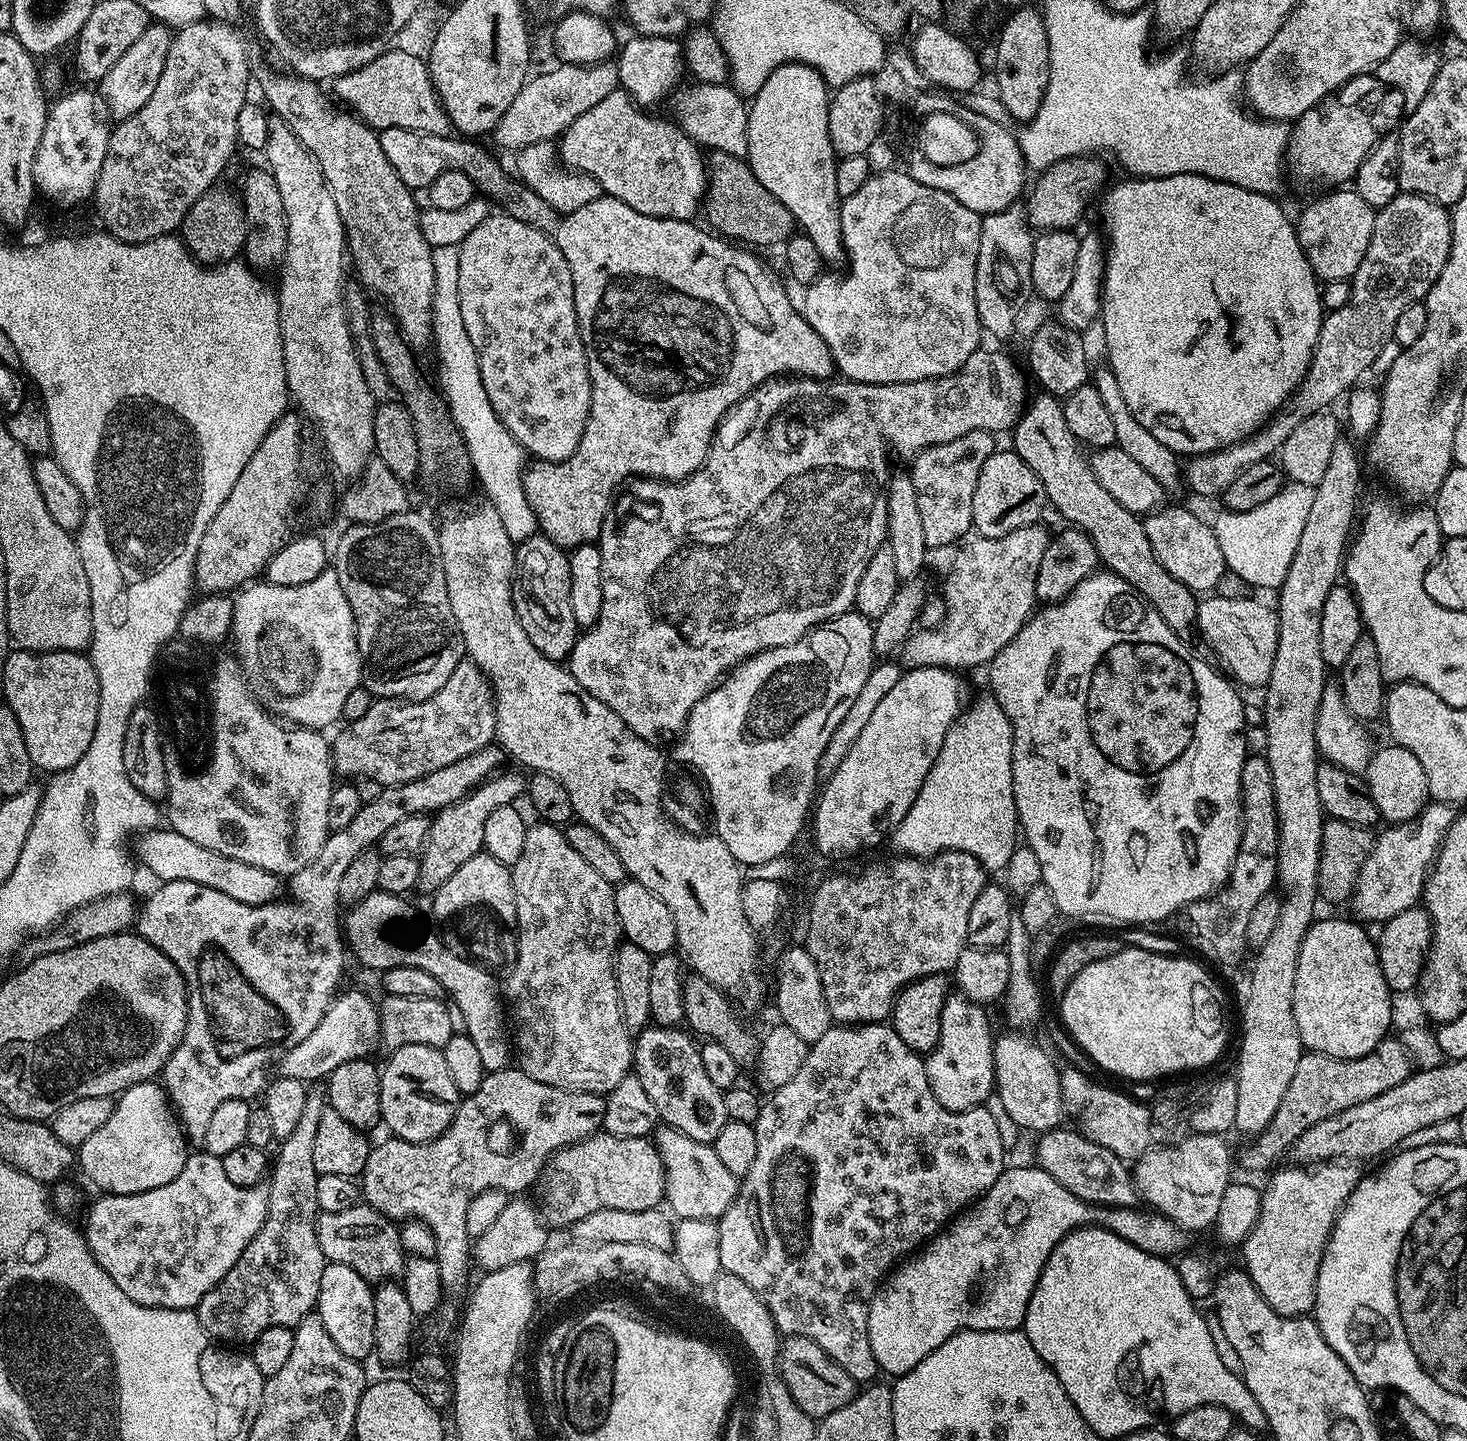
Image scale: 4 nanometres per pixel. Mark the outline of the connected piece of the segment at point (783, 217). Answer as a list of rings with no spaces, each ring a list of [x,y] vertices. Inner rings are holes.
[[[709,151],[706,156],[708,187],[702,197],[702,216],[708,219],[707,227],[713,233],[741,245],[779,244],[783,245],[794,232],[794,221],[790,210],[766,190],[754,178],[747,159]],[[741,240],[741,241],[740,241]],[[752,243],[752,244],[748,244]]]

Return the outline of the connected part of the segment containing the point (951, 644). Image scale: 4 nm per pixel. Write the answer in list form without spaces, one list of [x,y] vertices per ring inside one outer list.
[[[1027,524],[1002,538],[981,536],[963,545],[944,580],[944,620],[937,628],[913,631],[904,641],[898,656],[905,669],[961,670],[991,664],[998,650],[1022,630],[1037,607],[1038,572],[1050,541],[1050,533],[1042,525]]]

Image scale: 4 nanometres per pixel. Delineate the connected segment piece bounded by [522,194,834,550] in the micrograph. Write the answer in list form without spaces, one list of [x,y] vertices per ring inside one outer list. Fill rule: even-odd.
[[[607,194],[579,207],[578,210],[574,210],[572,215],[565,215],[554,224],[554,230],[556,230],[554,239],[570,266],[570,278],[574,282],[574,306],[580,327],[580,337],[584,343],[584,353],[588,359],[592,393],[588,403],[588,421],[576,447],[576,453],[570,458],[559,460],[557,464],[545,460],[536,460],[532,462],[532,465],[529,463],[523,469],[522,483],[524,500],[536,515],[539,531],[559,548],[571,550],[583,544],[596,544],[599,541],[604,519],[608,517],[610,505],[614,500],[612,491],[620,483],[623,485],[633,478],[675,482],[697,472],[704,465],[704,459],[708,457],[712,438],[728,409],[733,404],[737,404],[742,397],[749,396],[755,388],[759,388],[767,380],[780,378],[785,374],[795,374],[797,377],[809,380],[827,381],[833,375],[832,355],[826,342],[822,342],[822,338],[818,338],[818,334],[806,323],[803,315],[798,311],[797,305],[796,308],[792,305],[791,298],[774,281],[768,280],[759,258],[754,253],[748,252],[752,250],[733,246],[725,239],[717,238],[711,231],[705,230],[703,227],[701,227],[702,229],[695,228],[694,225],[695,223],[686,220],[667,220],[661,216],[638,214],[638,210],[634,210],[634,206],[626,206],[626,202]],[[724,264],[740,264],[740,268],[748,268],[748,276],[754,278],[757,286],[763,287],[764,296],[770,302],[770,306],[776,307],[776,336],[764,336],[764,332],[756,332],[756,328],[748,328],[748,324],[744,324],[744,320],[740,320],[740,312],[734,307],[734,302],[730,302],[728,296],[724,296],[724,284],[720,284],[720,272],[724,272]]]

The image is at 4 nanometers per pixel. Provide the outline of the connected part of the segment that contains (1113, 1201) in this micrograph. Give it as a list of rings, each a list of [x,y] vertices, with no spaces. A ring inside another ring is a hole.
[[[1068,1126],[1059,1128],[1051,1128],[1049,1132],[1039,1133],[1036,1144],[1036,1160],[1035,1163],[1042,1169],[1046,1170],[1046,1174],[1050,1174],[1050,1178],[1054,1178],[1054,1182],[1062,1182],[1062,1186],[1066,1186],[1066,1190],[1070,1190],[1070,1194],[1074,1194],[1078,1198],[1087,1201],[1088,1204],[1095,1204],[1106,1208],[1130,1208],[1137,1203],[1136,1184],[1132,1181],[1132,1174],[1129,1165],[1120,1157],[1115,1156],[1110,1150],[1106,1150],[1106,1146],[1098,1146],[1092,1140],[1084,1135],[1083,1131],[1075,1130],[1071,1132]]]

